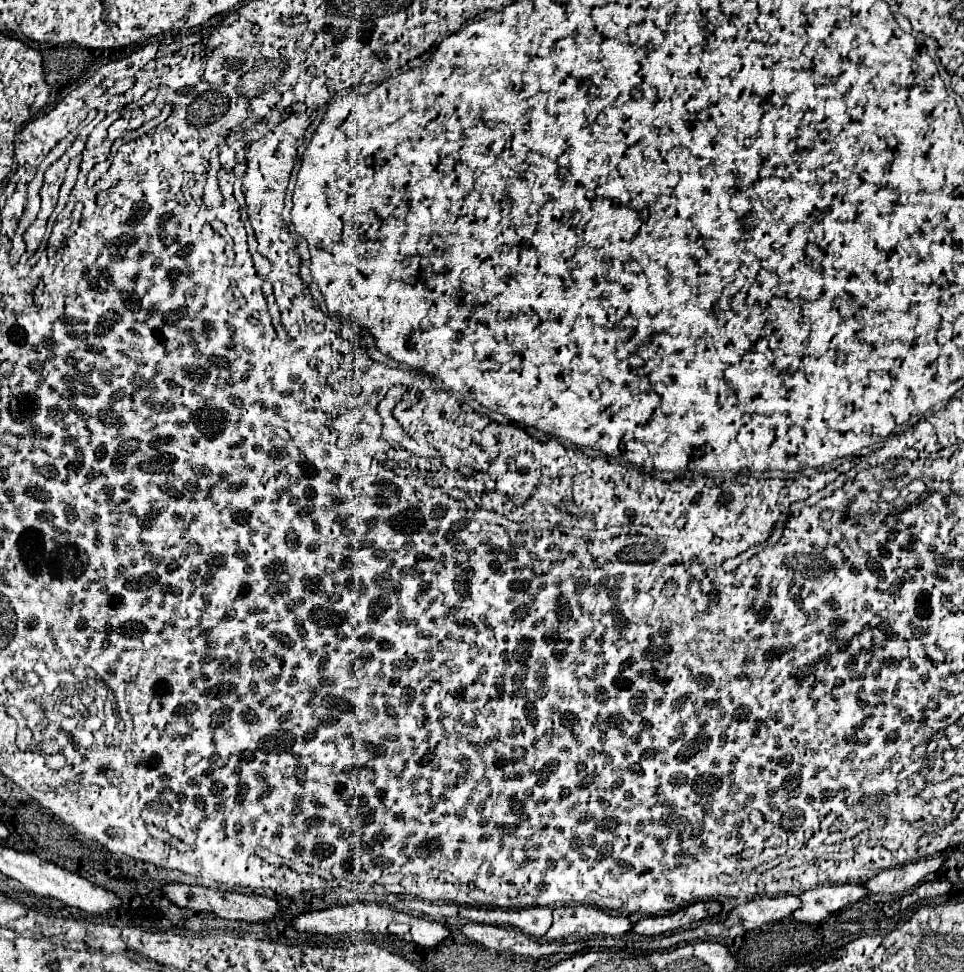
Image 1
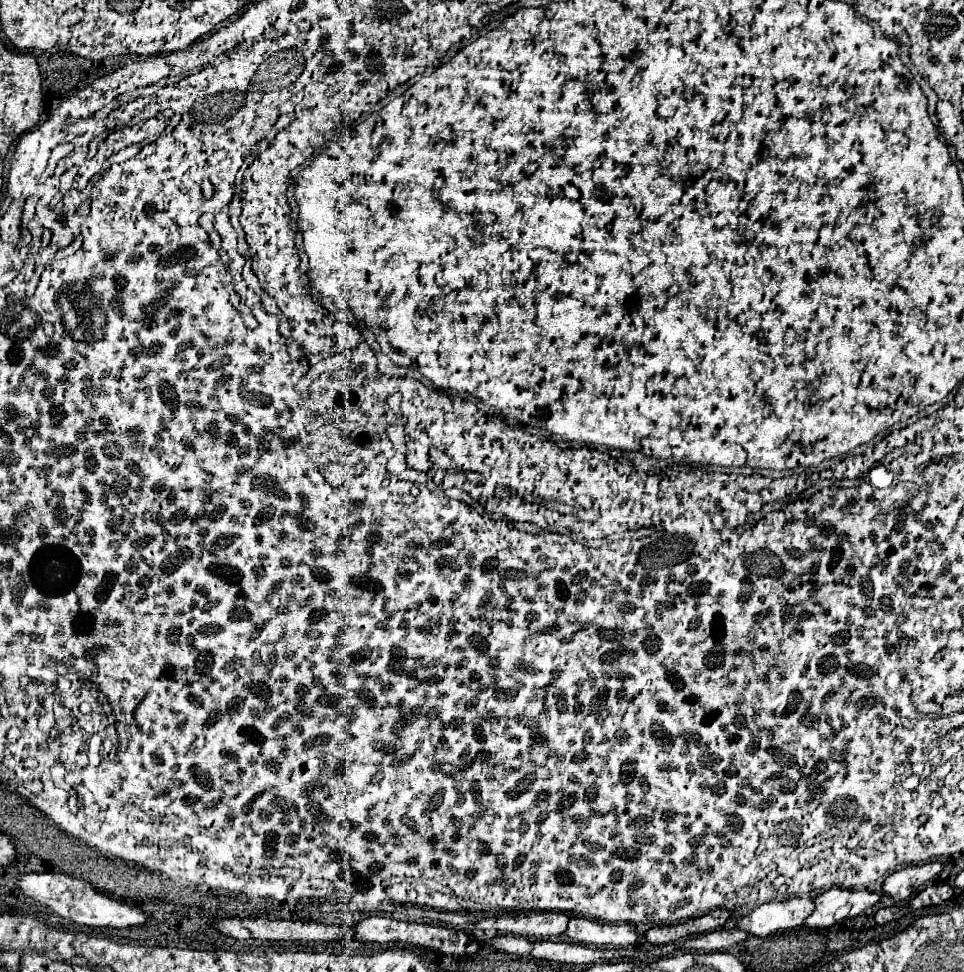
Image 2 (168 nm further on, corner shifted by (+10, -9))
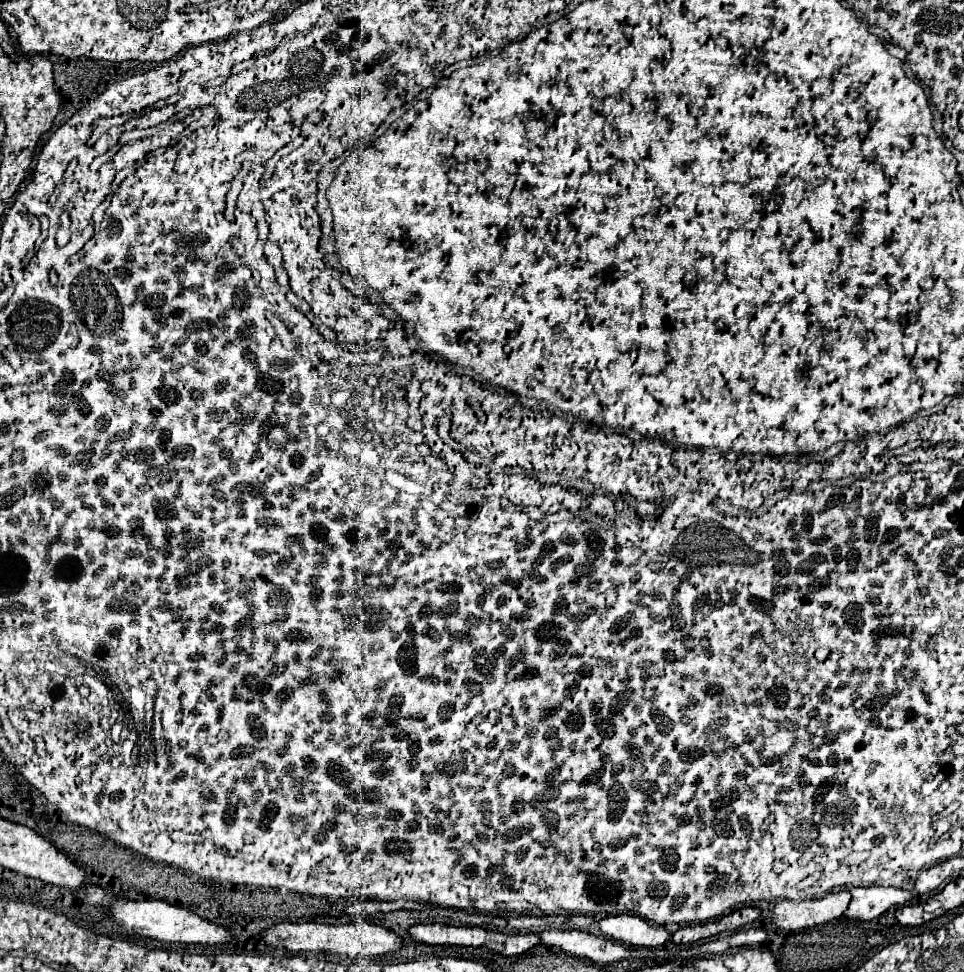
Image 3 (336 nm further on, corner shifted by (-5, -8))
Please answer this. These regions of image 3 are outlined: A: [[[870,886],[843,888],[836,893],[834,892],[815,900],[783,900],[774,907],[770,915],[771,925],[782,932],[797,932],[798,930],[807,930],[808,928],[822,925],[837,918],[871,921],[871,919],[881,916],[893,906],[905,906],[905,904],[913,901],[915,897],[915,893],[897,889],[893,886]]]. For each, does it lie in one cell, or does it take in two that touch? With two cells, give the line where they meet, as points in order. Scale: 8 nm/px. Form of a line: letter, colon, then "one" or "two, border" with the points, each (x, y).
A: two, border (849, 889), (850, 899), (841, 915), (842, 917)

